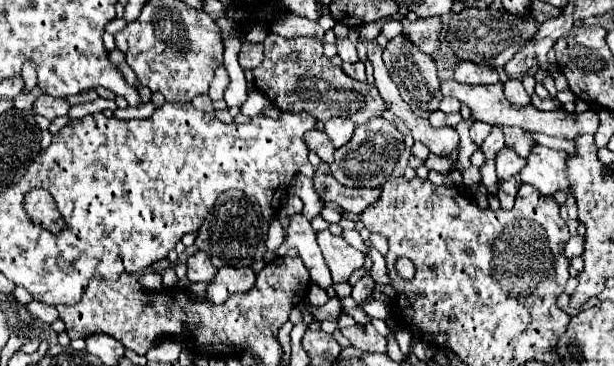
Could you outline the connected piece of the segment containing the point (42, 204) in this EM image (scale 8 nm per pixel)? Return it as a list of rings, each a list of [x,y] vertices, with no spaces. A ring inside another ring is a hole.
[[[30,189],[24,195],[24,211],[32,223],[48,229],[54,235],[64,229],[64,219],[46,189]]]

